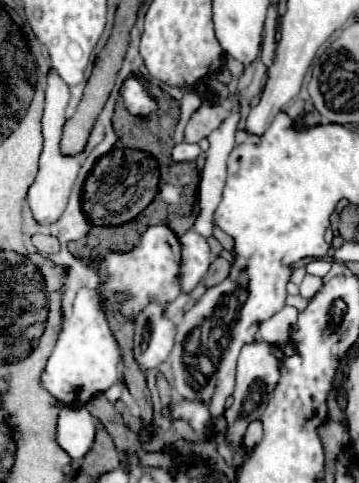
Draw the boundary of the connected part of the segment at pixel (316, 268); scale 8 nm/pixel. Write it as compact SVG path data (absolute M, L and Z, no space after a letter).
M314 260L306 266L306 272L314 274L314 276L326 276L328 270L330 270L330 262L326 262L326 260Z

